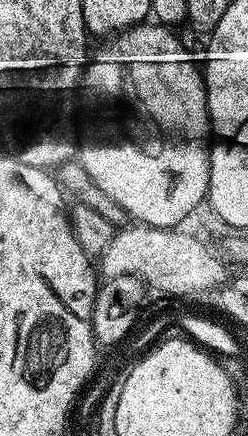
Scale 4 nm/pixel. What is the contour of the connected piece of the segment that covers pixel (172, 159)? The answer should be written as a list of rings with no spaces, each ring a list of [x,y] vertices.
[[[140,24],[124,30],[114,40],[108,41],[104,50],[94,51],[93,57],[88,61],[83,76],[82,85],[87,86],[87,94],[91,97],[91,118],[95,123],[91,126],[91,142],[87,147],[82,147],[81,161],[85,172],[92,177],[93,183],[101,188],[106,195],[128,213],[131,220],[144,226],[162,226],[175,228],[194,212],[200,205],[204,205],[209,188],[209,176],[211,175],[211,148],[209,145],[209,119],[207,116],[207,87],[205,74],[202,69],[195,67],[191,54],[174,38],[172,31],[162,24]]]

